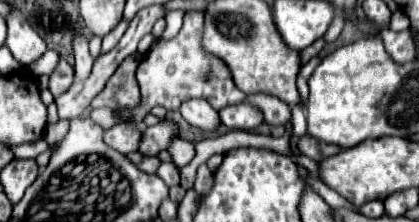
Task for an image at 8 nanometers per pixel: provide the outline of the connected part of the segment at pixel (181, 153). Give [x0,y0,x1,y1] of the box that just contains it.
[168,138,196,168]

